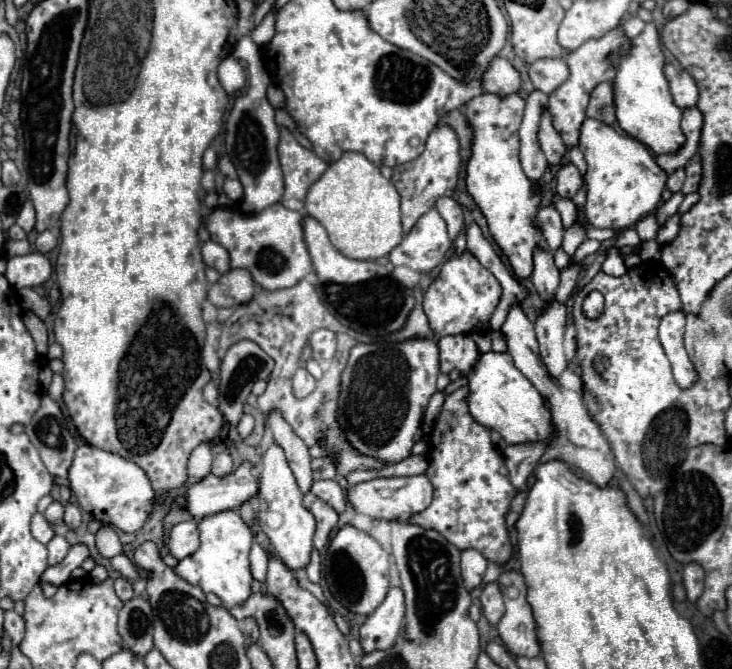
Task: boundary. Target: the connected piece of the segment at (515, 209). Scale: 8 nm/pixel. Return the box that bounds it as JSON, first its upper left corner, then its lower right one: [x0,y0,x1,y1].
[466,94,540,278]

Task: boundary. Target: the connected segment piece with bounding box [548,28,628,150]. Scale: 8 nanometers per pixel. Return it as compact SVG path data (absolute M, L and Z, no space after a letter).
M614 28L606 36L602 36L598 40L588 40L578 50L566 54L564 60L570 68L570 76L552 94L548 94L548 110L552 114L552 124L554 124L556 132L560 134L560 138L564 140L566 150L578 146L580 126L586 118L586 106L588 106L588 100L590 100L594 86L614 80L614 66L608 60L610 52L626 52L626 50L628 50L628 38L624 36L624 32L620 28Z

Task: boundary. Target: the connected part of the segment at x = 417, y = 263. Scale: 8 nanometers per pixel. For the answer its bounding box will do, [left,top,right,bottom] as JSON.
[390,210,452,272]

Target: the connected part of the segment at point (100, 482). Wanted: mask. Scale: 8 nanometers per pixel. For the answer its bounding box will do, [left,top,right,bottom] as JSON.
[68,444,154,532]

